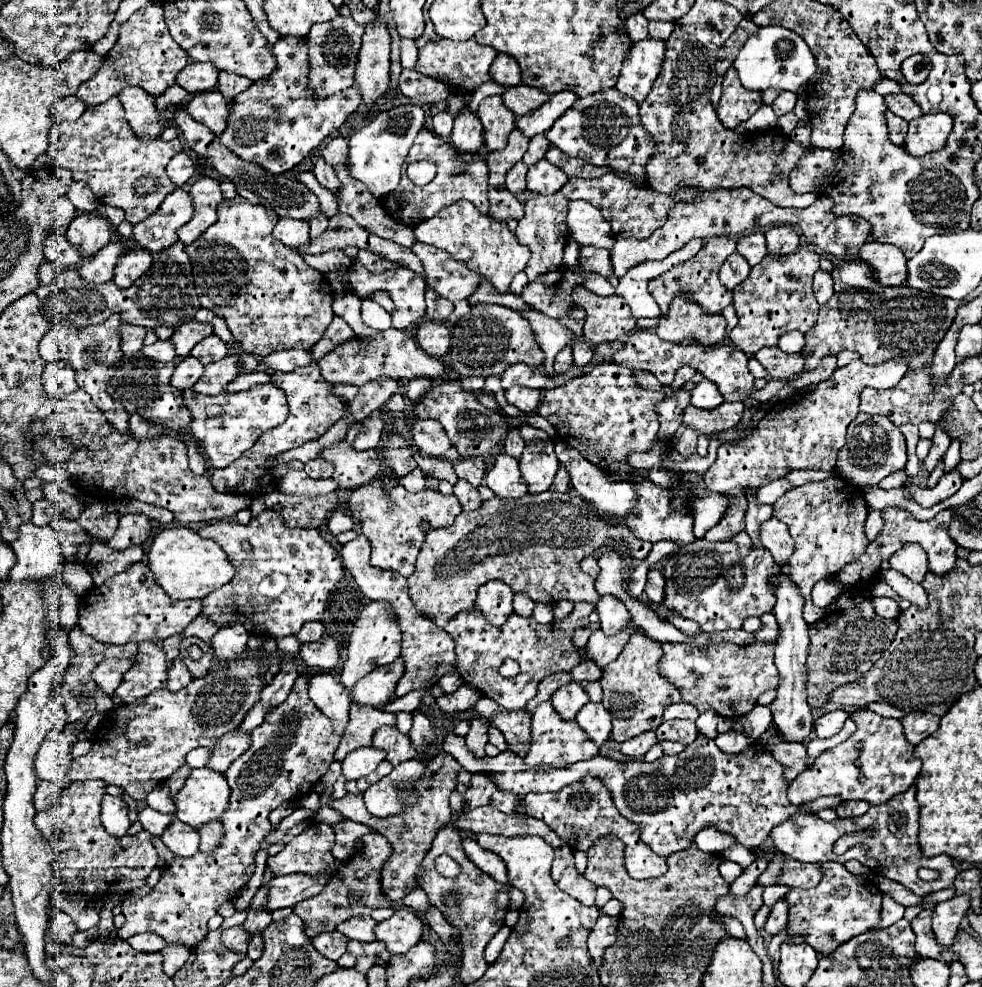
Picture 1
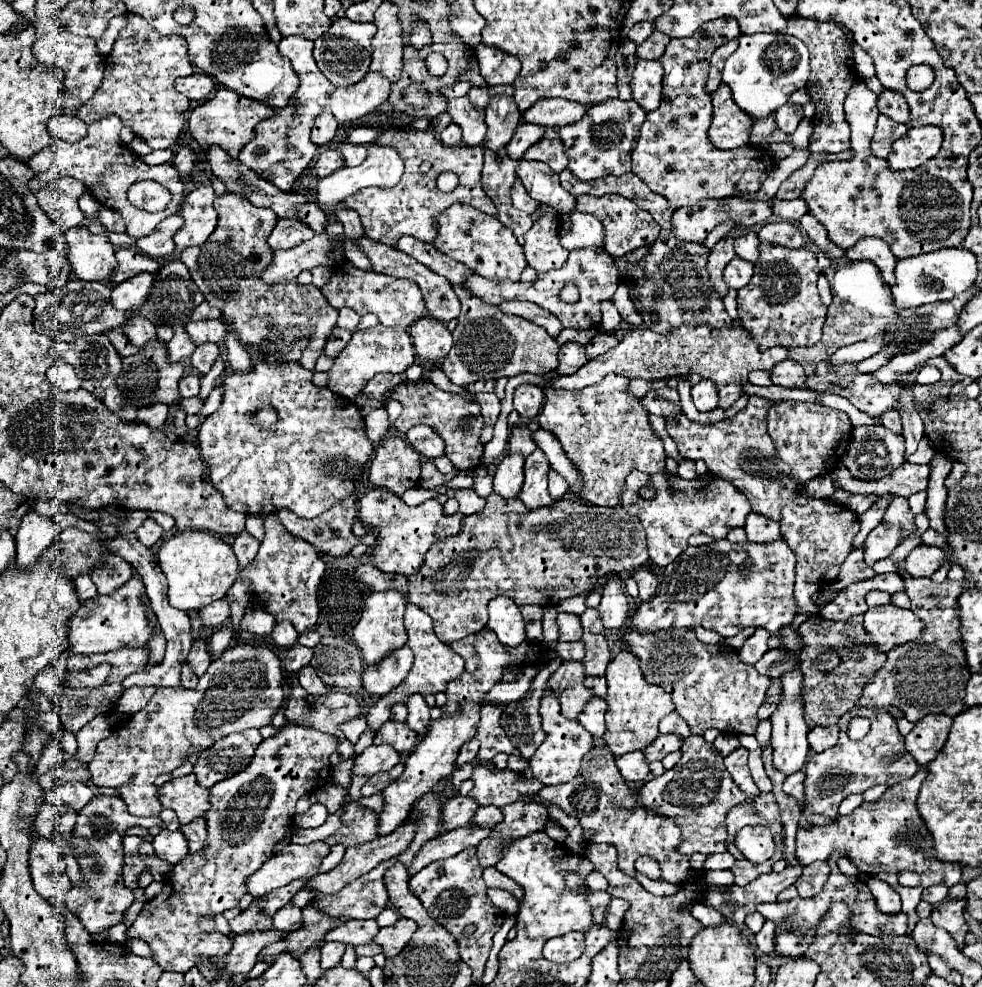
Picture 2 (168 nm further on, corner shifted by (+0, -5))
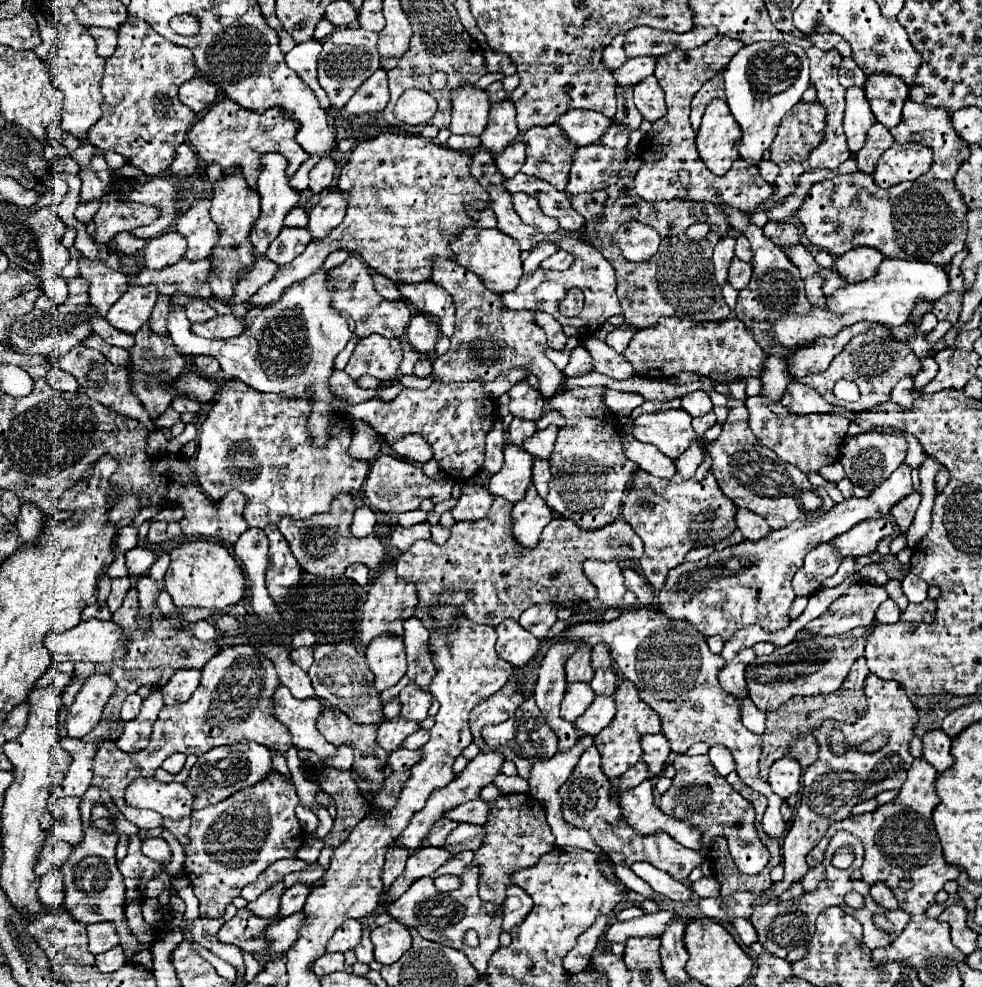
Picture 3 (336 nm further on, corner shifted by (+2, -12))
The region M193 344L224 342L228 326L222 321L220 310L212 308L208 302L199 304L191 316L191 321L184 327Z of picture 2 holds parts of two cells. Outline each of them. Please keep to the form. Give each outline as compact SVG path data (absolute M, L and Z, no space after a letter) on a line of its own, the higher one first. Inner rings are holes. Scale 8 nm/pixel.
M204 301L202 304L199 304L193 314L191 319L194 321L204 321L204 320L217 320L222 319L222 314L220 310L212 308L208 305L208 302Z
M191 319L184 327L185 333L191 337L193 344L224 342L228 333L228 326L223 323L222 319L194 321Z

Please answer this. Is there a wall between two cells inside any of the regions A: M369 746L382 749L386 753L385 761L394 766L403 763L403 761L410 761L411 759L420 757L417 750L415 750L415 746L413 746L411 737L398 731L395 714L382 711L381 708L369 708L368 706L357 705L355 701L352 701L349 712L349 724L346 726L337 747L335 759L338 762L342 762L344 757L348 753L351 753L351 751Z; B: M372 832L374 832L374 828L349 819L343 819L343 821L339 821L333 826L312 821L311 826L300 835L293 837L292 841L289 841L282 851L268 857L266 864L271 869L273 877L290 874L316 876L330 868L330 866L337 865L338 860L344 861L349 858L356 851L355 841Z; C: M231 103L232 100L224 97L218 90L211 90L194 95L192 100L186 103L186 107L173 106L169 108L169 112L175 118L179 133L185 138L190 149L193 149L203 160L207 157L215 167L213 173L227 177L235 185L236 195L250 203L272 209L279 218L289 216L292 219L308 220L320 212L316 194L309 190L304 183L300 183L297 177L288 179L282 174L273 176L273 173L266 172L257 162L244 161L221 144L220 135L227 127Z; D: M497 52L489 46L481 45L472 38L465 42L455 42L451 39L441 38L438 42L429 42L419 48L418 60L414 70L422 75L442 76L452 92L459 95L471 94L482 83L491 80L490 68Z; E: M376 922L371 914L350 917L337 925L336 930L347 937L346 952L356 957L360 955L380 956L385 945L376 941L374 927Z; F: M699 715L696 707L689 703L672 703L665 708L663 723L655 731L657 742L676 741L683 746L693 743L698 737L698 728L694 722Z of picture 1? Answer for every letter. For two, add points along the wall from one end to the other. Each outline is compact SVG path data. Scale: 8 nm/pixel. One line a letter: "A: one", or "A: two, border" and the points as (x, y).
A: two, border (395, 726), (385, 724), (380, 727), (372, 735), (372, 745)
B: two, border (332, 826), (334, 837), (330, 853), (336, 861)
C: two, border (185, 107), (186, 111), (195, 120), (204, 124), (219, 136)
D: one
E: two, border (348, 940), (362, 941), (375, 940)
F: two, border (663, 720), (688, 719), (693, 722)

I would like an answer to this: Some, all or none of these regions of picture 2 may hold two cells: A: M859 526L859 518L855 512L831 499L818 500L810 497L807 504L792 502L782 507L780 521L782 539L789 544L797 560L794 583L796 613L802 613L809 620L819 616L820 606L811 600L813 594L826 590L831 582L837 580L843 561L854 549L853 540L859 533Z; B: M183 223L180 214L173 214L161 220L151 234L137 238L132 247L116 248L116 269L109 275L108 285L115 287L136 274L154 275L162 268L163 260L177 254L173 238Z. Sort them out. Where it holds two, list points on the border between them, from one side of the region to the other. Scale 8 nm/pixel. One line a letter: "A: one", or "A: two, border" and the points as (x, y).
A: one
B: two, border (132, 246), (140, 252), (162, 261)

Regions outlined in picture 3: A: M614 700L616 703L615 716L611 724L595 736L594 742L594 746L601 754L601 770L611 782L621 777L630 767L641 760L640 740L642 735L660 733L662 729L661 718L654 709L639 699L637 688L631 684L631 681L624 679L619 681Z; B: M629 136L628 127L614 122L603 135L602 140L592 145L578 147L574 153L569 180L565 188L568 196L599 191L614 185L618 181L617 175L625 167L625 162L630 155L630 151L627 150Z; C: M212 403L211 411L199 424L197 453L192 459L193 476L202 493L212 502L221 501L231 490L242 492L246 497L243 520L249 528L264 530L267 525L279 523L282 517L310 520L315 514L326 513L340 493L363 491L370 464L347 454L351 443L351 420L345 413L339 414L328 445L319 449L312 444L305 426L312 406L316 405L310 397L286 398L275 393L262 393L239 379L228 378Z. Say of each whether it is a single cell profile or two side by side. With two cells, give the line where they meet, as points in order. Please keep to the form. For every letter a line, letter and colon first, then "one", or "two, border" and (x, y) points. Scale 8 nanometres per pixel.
A: one
B: one
C: one

